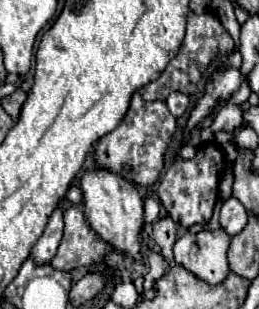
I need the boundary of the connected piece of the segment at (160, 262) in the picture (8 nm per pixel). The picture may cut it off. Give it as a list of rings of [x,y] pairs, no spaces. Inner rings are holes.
[[[147,249],[147,259],[149,259],[149,272],[144,276],[145,290],[151,289],[155,282],[170,270],[167,261],[161,255],[153,253],[151,249]]]

